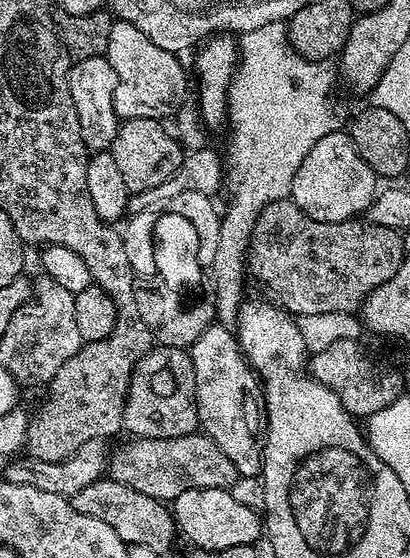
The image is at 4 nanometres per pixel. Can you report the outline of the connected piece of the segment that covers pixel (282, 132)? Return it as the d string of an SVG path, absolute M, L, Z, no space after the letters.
M284 23L240 33L239 63L227 93L227 120L233 131L229 136L229 160L227 156L229 209L224 209L221 216L219 250L210 273L218 323L231 326L238 321L245 300L243 280L247 277L249 242L257 217L267 205L284 201L292 193L295 174L311 146L342 127L341 112L333 97L339 72L331 65L299 55L289 44Z

